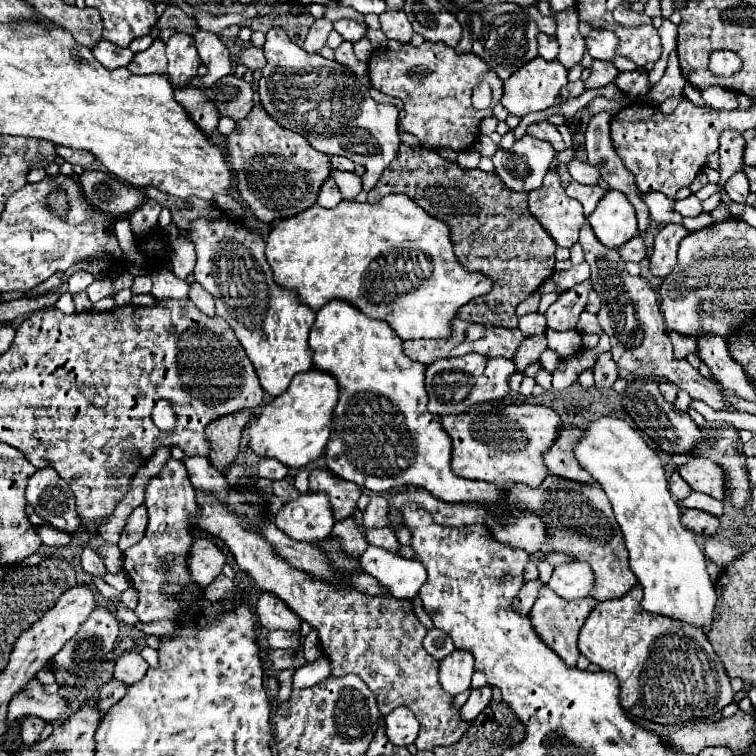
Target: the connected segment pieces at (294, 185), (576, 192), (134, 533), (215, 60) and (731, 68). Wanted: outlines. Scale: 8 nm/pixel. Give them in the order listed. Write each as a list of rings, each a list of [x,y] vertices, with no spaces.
[[[261,107],[249,113],[247,123],[245,119],[239,121],[239,129],[227,137],[227,149],[241,197],[265,223],[309,209],[317,199],[321,181],[329,177],[329,157],[315,151],[303,135],[277,125]]]
[[[571,181],[565,191],[567,191],[569,197],[577,199],[583,205],[585,217],[589,217],[595,211],[599,199],[607,193],[601,185],[583,185],[583,183],[577,183],[577,181]]]
[[[141,505],[141,507],[133,509],[133,513],[129,515],[127,525],[125,525],[123,533],[121,533],[121,539],[119,539],[117,547],[121,551],[127,551],[131,545],[135,545],[137,541],[143,539],[145,529],[147,529],[147,509],[145,509],[145,505]]]
[[[197,31],[195,33],[195,45],[197,45],[197,51],[199,51],[201,61],[209,67],[209,73],[203,77],[196,75],[190,79],[190,85],[197,86],[201,84],[210,86],[225,77],[225,75],[233,73],[231,55],[229,55],[227,47],[223,45],[223,41],[215,33]]]
[[[729,49],[713,51],[709,57],[709,71],[715,77],[731,77],[741,71],[741,57]]]

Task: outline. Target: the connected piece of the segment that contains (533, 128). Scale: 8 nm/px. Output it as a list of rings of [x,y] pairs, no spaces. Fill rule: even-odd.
[[[539,121],[539,123],[533,123],[527,127],[527,133],[537,137],[537,139],[543,139],[543,141],[549,141],[557,151],[563,151],[565,145],[563,145],[563,139],[561,139],[561,133],[557,131],[557,127],[549,121]]]

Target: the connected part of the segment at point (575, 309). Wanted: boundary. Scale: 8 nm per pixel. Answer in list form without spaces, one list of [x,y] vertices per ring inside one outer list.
[[[587,279],[581,285],[561,293],[561,297],[547,309],[547,325],[551,329],[575,329],[579,313],[585,309],[589,293],[593,291],[593,281]]]

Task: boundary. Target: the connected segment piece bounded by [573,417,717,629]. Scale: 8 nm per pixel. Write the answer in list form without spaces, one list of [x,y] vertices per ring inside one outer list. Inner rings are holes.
[[[619,417],[591,419],[581,433],[581,439],[573,445],[575,459],[599,481],[613,505],[629,551],[631,571],[645,593],[641,607],[709,629],[717,597],[713,581],[707,575],[707,559],[695,543],[695,535],[681,525],[679,505],[669,493],[659,455]]]

